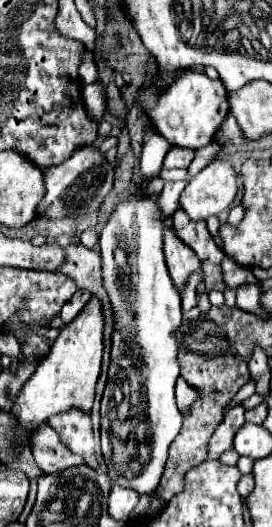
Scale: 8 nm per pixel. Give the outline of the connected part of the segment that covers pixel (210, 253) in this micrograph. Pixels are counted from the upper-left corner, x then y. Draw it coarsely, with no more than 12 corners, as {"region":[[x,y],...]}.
{"region":[[177,209],[173,229],[201,261],[221,265],[205,221]]}

